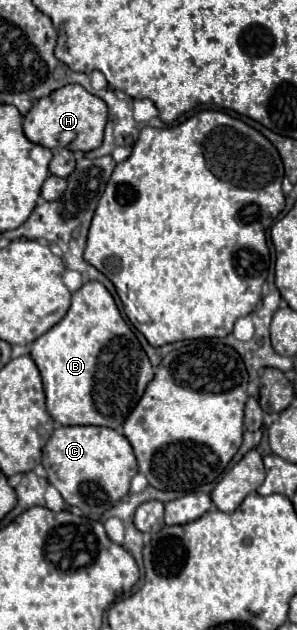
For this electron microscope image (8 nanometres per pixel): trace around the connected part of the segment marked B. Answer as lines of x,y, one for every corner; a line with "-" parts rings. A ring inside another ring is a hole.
98,281
84,283
76,293
72,293
72,305
64,319
32,343
30,355
38,365
44,381
48,413
58,425
102,425
110,429
120,429
140,401
146,385
154,377
154,369
140,341
122,319
110,291

